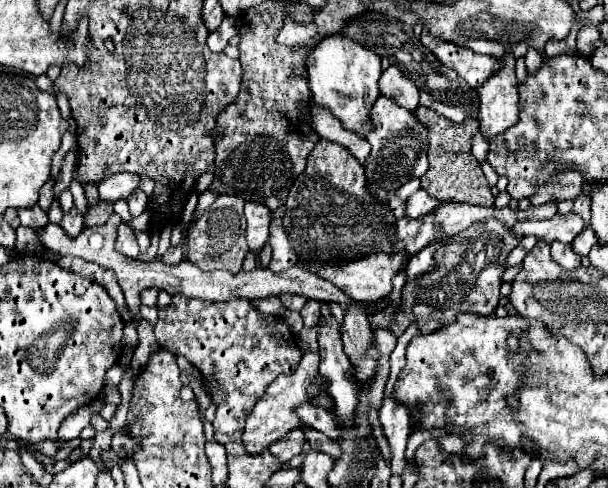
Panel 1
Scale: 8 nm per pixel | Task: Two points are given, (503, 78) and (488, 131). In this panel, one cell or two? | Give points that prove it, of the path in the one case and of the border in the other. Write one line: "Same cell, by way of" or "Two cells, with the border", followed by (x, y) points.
Same cell, by way of (491, 131)

